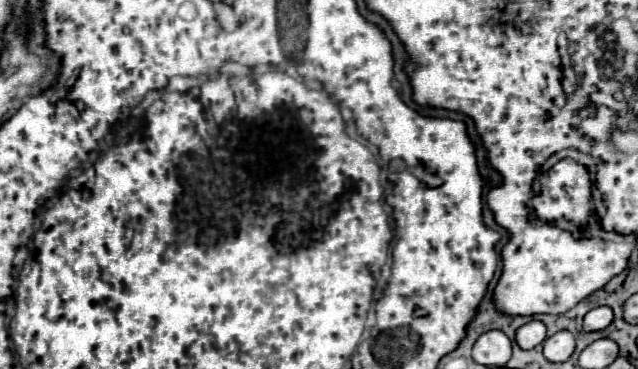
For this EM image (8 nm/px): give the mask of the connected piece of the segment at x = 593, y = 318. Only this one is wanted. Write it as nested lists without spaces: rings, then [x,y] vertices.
[[[596,307],[586,313],[584,317],[584,331],[600,331],[612,323],[612,309],[610,307]]]

